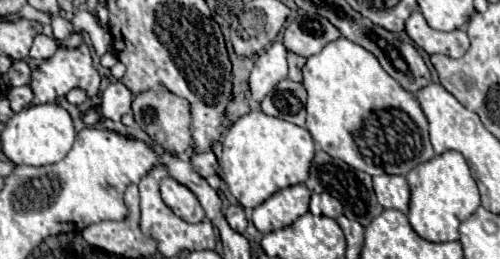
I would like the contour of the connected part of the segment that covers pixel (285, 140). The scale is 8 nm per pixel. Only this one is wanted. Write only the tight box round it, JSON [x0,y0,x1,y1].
[222,112,314,210]

